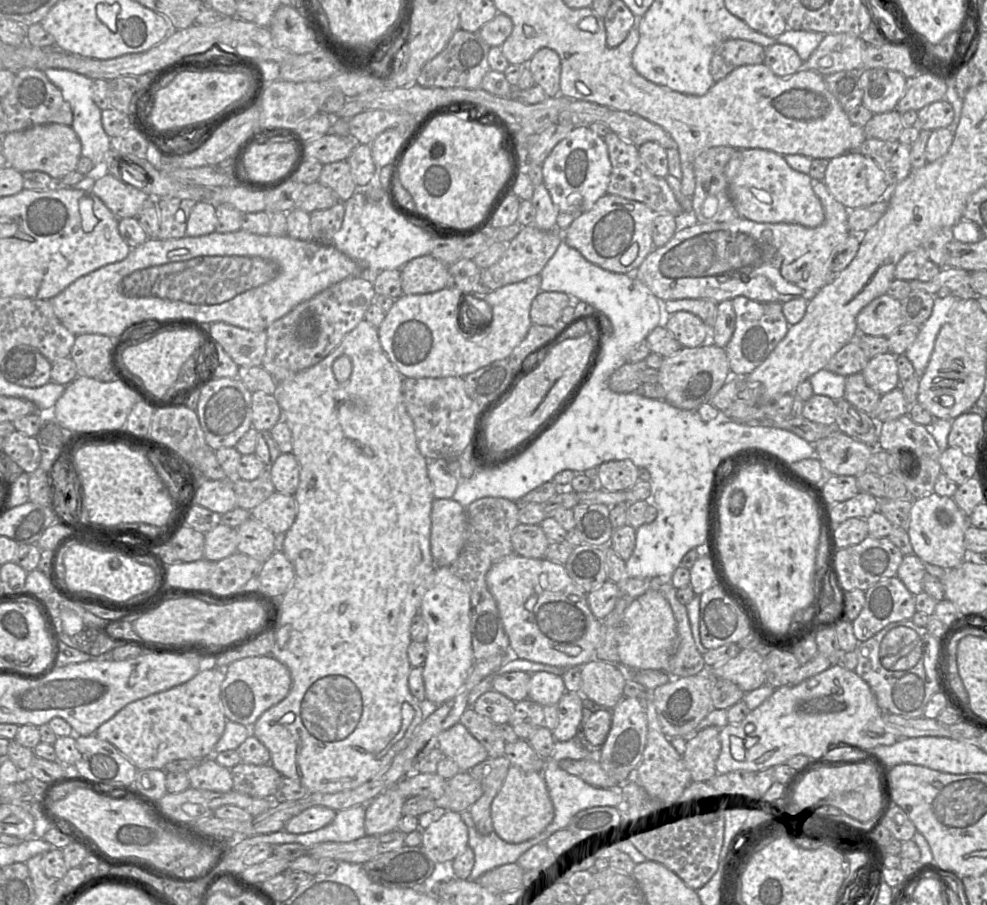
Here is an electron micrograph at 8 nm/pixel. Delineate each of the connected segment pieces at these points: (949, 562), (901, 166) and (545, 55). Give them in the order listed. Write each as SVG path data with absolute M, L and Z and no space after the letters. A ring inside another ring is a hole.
M932 493L913 501L907 532L913 553L925 564L952 570L968 559L968 551L965 547L965 532L968 526L969 519L955 503L953 497Z
M866 139L857 151L876 162L889 187L903 181L912 170L910 146L898 140Z
M550 48L539 49L529 60L527 66L535 83L543 88L548 97L560 95L560 57Z

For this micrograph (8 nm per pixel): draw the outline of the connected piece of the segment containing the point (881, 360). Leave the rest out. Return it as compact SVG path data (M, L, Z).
M891 352L869 359L861 374L867 385L880 396L900 387L896 356Z

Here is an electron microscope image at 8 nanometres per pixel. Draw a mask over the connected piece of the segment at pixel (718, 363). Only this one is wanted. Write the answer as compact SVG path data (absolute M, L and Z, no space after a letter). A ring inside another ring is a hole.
M707 342L695 348L681 348L676 354L664 357L658 369L658 384L665 392L665 401L688 411L710 402L714 395L732 376L725 348Z

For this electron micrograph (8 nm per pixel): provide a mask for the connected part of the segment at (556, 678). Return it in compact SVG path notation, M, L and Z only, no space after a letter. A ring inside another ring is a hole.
M544 671L530 675L528 698L542 707L557 705L565 691L562 676Z

